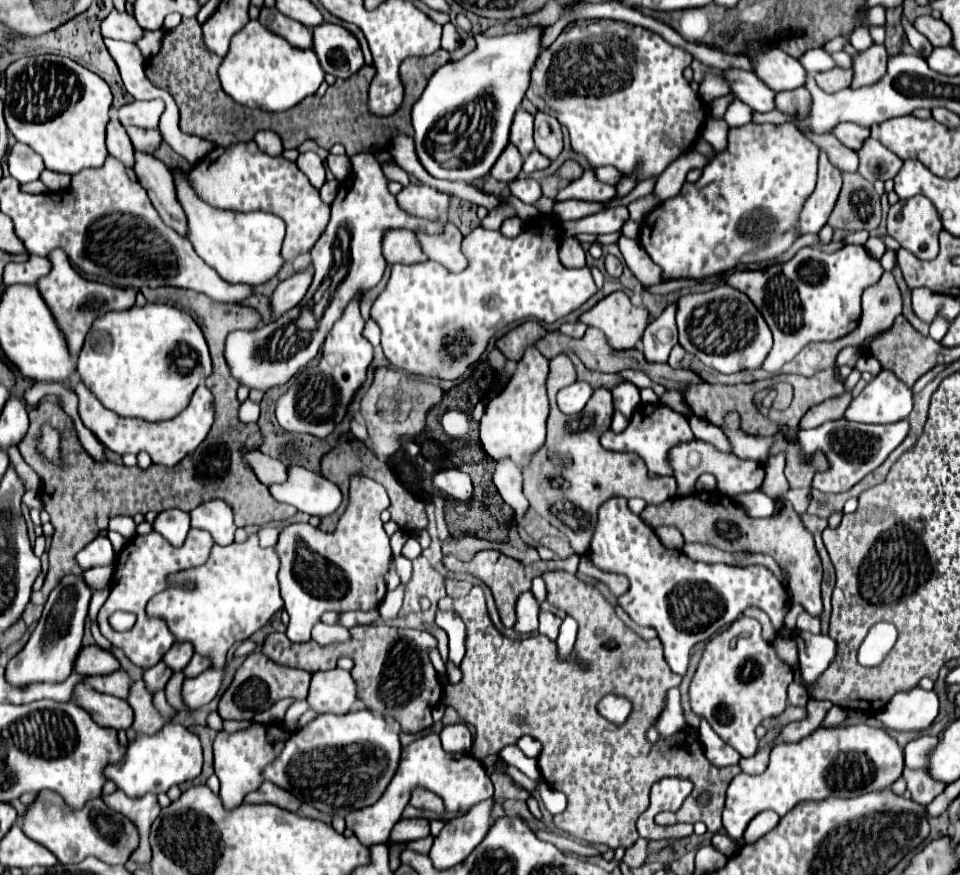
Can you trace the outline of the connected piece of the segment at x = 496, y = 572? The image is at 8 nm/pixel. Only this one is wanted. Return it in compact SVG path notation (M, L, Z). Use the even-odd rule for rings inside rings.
M480 551L480 555L476 555L472 561L460 565L460 571L482 579L492 589L492 595L496 599L496 607L500 611L500 619L502 619L502 623L506 627L514 627L514 623L516 623L516 601L518 601L520 593L530 591L532 579L540 577L546 571L560 571L560 569L564 569L568 573L576 573L576 569L578 569L578 555L572 555L572 557L564 559L564 561L562 559L558 559L558 561L538 561L532 567L526 567L526 565L514 561L514 559L508 559L506 555L500 555L498 551Z

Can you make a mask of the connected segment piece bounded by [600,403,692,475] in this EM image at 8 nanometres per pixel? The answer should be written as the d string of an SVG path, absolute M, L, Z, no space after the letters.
M642 403L640 407L636 407L636 411L630 419L630 425L622 433L614 433L612 429L608 429L600 439L604 449L632 451L632 453L640 455L644 459L646 467L654 469L656 475L672 475L670 449L680 443L690 443L690 441L692 441L692 435L690 435L688 419L666 405L652 405L652 403Z

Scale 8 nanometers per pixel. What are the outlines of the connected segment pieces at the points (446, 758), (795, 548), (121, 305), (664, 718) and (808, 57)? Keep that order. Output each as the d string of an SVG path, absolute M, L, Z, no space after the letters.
M430 732L402 749L400 767L398 767L392 783L388 785L388 791L384 791L384 795L374 805L349 811L346 815L346 827L352 829L354 835L364 845L388 843L394 825L402 819L402 811L409 804L410 791L417 786L439 795L444 802L446 813L470 809L472 805L492 797L492 781L484 767L480 765L480 761L476 761L469 754L444 753L439 734Z
M712 491L712 493L696 493L692 497L672 497L660 505L646 505L646 509L640 513L640 519L652 529L662 525L678 527L686 543L706 543L728 553L746 551L746 553L764 553L774 557L774 561L788 571L790 601L802 605L810 615L820 617L822 563L816 553L812 533L804 527L804 523L800 521L798 513L792 507L780 507L780 511L768 519L752 519L734 499L718 491Z
M54 251L52 255L48 255L48 259L52 261L52 271L44 279L40 279L38 289L44 295L44 301L48 303L52 313L56 315L56 319L60 323L60 329L68 335L68 345L70 345L72 357L76 359L94 319L108 313L108 311L130 309L134 305L134 299L136 299L136 289L120 289L120 287L110 287L110 285L104 285L104 283L86 281L84 277L80 277L72 269L64 251Z
M670 689L668 691L668 699L666 699L664 715L660 715L658 723L654 727L650 727L648 741L654 743L660 737L674 735L676 731L680 731L684 727L686 727L686 719L684 719L684 709L680 705L680 691L678 689Z
M822 47L820 49L812 49L812 51L806 51L804 53L804 59L800 59L800 63L812 75L814 73L822 73L822 71L830 71L830 69L836 67L836 61L834 61L832 53L824 51Z

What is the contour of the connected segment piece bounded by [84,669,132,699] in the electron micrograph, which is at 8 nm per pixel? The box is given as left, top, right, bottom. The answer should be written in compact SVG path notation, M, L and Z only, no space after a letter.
M120 669L120 671L116 671L116 675L104 675L100 679L84 679L84 685L94 691L100 691L100 693L114 695L118 699L128 699L132 681L130 681L128 673Z

